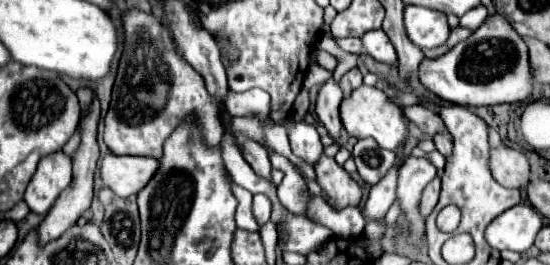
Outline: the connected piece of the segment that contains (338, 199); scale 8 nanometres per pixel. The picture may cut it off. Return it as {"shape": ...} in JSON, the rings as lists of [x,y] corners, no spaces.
{"shape":[[[321,156],[315,166],[317,184],[327,196],[327,202],[333,210],[343,210],[347,206],[359,206],[363,198],[361,186],[337,164],[333,158]]]}

